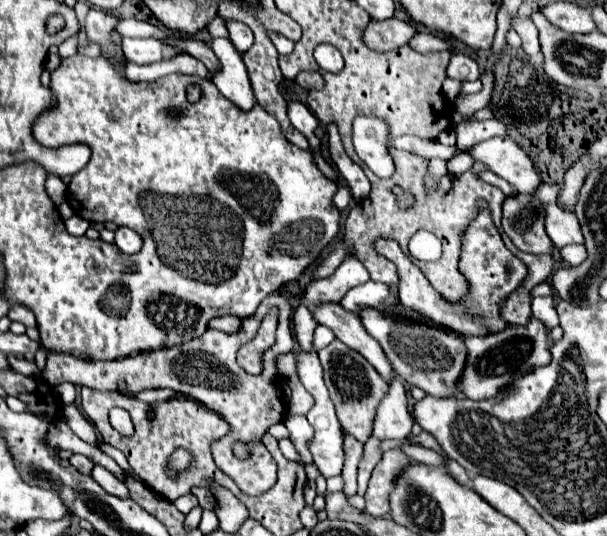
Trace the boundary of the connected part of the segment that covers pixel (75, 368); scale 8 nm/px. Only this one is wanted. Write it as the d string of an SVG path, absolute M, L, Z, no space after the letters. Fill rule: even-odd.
M268 296L258 306L254 316L242 320L244 330L238 334L224 334L214 328L208 328L204 336L198 340L190 340L186 344L148 352L148 354L142 352L136 356L126 356L112 362L94 362L94 360L84 362L66 354L50 354L42 376L50 386L72 382L78 386L88 386L98 392L118 392L124 396L136 396L142 390L172 388L174 392L182 392L186 398L202 402L206 408L224 416L228 424L232 426L230 438L222 438L212 444L216 464L220 464L220 470L226 470L226 474L232 480L236 480L242 492L256 496L272 488L276 482L276 462L266 450L266 446L262 444L262 436L270 424L276 424L284 418L286 402L280 396L276 396L272 380L276 380L278 376L276 366L274 366L276 356L282 352L292 352L296 344L290 324L292 324L292 306L288 304L288 300L284 300L282 296ZM272 308L278 308L278 318L284 318L284 336L280 336L276 344L268 348L268 354L264 354L264 360L262 360L264 368L258 376L254 376L254 374L244 372L244 368L238 366L236 352L240 350L242 344L250 342L258 334L258 328L264 316ZM236 442L242 442L248 448L250 452L248 458L242 460L234 456L232 446Z

